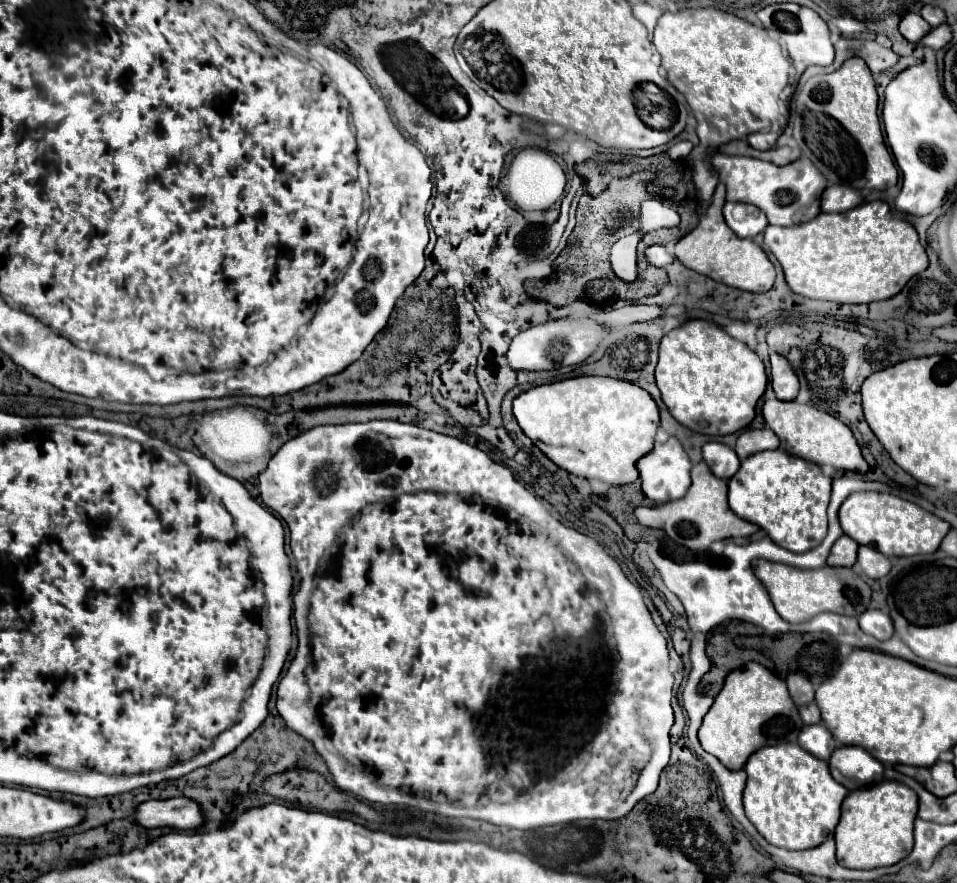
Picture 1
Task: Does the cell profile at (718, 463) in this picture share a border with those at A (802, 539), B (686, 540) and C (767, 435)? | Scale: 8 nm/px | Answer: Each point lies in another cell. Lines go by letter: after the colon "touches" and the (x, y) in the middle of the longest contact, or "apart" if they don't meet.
A: touches (736, 471)
B: touches (710, 469)
C: touches (736, 454)

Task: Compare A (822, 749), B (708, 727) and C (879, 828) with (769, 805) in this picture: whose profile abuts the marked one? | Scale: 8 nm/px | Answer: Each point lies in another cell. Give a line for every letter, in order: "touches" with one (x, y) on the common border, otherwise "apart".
A: touches (809, 752)
B: touches (767, 745)
C: touches (840, 813)

